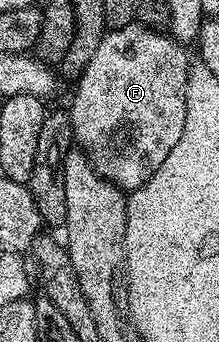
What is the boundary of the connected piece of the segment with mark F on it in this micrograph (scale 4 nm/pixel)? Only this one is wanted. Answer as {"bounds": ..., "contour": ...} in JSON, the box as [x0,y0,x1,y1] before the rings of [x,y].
{"bounds":[71,21,189,192],"contour":[[[136,21],[108,30],[97,45],[97,53],[78,76],[79,88],[71,99],[71,134],[98,175],[116,183],[124,192],[136,191],[145,185],[169,157],[173,145],[185,129],[187,77],[189,62],[182,46],[170,34]]]}

